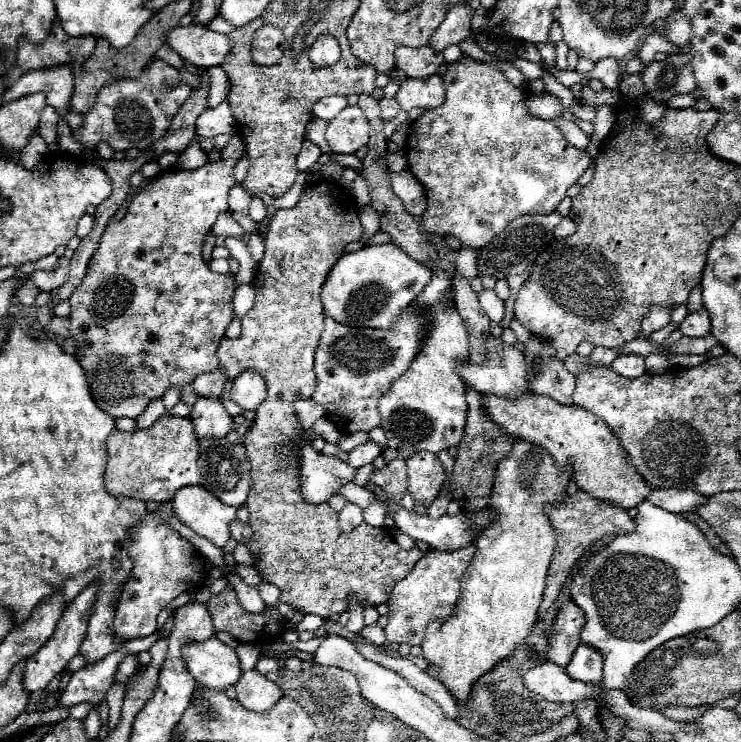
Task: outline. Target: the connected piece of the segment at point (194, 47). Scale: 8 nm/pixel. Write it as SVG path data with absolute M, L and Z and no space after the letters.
M176 26L168 32L166 44L176 50L188 64L198 68L218 66L230 50L230 42L224 34L212 32L206 26Z

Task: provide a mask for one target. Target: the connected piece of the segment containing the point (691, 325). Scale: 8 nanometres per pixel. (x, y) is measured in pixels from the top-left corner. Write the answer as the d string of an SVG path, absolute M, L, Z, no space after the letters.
M704 308L696 310L696 312L690 312L686 316L686 320L680 324L680 332L684 336L690 336L690 338L700 338L700 336L706 336L710 332L710 322L708 322L708 312Z

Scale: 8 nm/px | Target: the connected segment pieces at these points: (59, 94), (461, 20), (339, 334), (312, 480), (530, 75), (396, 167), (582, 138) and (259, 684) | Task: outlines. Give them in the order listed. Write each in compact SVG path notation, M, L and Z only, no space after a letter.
M52 66L44 70L32 70L26 72L20 80L16 80L6 92L4 102L16 100L20 96L26 96L28 92L46 92L48 104L64 118L70 126L78 126L78 114L72 112L70 100L74 90L74 74L70 66Z
M454 6L446 14L446 18L438 26L438 30L432 34L430 46L436 52L442 52L450 44L460 44L470 34L470 20L472 20L470 6Z
M410 306L400 312L400 318L392 330L352 330L350 326L324 316L324 332L314 356L314 372L318 382L312 398L324 406L326 416L330 416L338 430L368 432L380 424L378 398L400 374L404 374L404 370L408 370L408 362L412 362L416 350L420 350L420 340L426 328L428 320L422 312Z
M304 442L298 476L298 490L302 498L312 504L322 504L336 494L342 484L352 482L354 468L338 458L316 452L308 442Z
M516 58L516 60L512 60L512 64L514 64L516 68L520 68L528 80L536 80L536 78L542 76L540 66L534 64L534 62L528 62L528 60L522 60L522 58Z
M388 152L388 154L384 154L384 162L386 162L386 166L388 166L390 170L394 170L394 172L406 170L406 166L408 166L402 152Z
M554 118L552 122L560 128L560 132L566 136L566 140L568 140L570 144L578 146L580 150L584 150L584 148L588 146L588 136L586 136L570 118Z
M248 670L242 672L240 680L236 682L236 698L248 710L264 712L270 710L282 698L282 690L258 670Z

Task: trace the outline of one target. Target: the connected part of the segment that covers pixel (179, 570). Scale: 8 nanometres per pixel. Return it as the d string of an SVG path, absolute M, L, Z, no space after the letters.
M152 514L130 530L130 538L132 544L128 554L134 560L134 568L116 606L116 640L132 640L154 634L160 610L164 610L178 594L194 590L206 574L202 554L176 530L168 528L164 520L158 520Z

